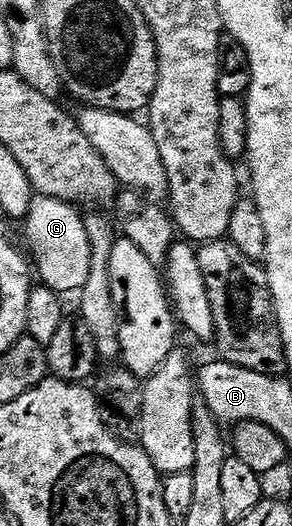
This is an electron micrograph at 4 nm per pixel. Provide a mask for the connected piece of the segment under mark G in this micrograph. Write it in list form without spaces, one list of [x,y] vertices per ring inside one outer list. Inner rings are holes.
[[[36,196],[25,218],[30,260],[38,280],[60,295],[78,294],[85,279],[89,279],[91,248],[85,231],[84,214],[69,201]]]

